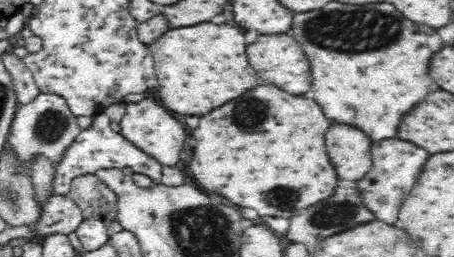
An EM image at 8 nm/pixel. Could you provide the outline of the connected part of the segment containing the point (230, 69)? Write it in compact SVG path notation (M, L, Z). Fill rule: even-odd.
M201 22L197 26L171 28L149 44L157 68L157 94L163 106L179 114L205 114L259 84L257 72L245 56L245 34L229 24Z

